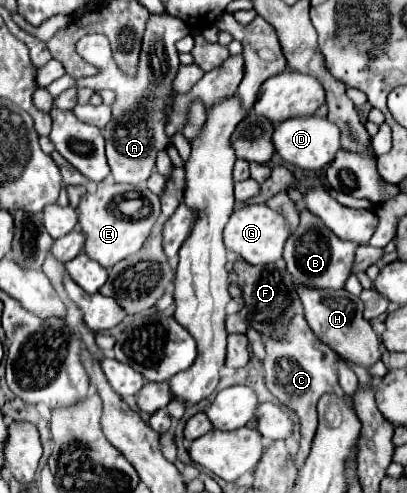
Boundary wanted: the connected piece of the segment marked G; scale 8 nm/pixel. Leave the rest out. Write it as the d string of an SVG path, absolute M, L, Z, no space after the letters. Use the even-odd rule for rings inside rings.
M252 205L244 209L234 209L226 225L226 249L240 253L250 265L276 263L278 259L282 259L282 249L290 235L292 231L278 211L270 209L268 205Z

